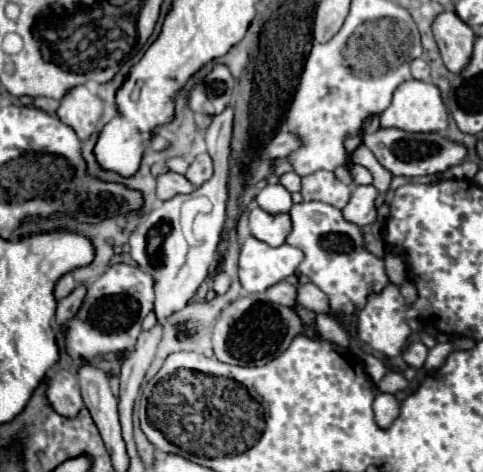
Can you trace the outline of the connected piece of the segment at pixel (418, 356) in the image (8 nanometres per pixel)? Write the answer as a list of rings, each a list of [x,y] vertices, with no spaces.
[[[411,341],[405,347],[405,351],[403,351],[403,359],[405,359],[407,365],[411,365],[415,369],[421,369],[423,363],[425,363],[425,359],[427,359],[427,351],[429,349],[421,341]]]

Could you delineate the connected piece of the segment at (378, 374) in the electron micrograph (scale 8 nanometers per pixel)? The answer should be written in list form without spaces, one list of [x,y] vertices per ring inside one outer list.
[[[373,357],[373,361],[365,361],[365,371],[373,379],[373,383],[379,383],[387,369],[385,369],[385,365],[377,357]]]

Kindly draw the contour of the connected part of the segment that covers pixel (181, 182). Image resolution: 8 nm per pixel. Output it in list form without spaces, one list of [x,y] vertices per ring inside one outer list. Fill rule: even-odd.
[[[169,171],[161,177],[157,177],[157,197],[159,199],[171,199],[179,193],[191,193],[191,191],[195,191],[195,185],[179,173]]]

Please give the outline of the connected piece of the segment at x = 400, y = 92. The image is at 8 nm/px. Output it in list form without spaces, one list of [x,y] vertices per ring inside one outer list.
[[[417,79],[401,83],[393,93],[391,105],[381,113],[381,127],[397,127],[397,129],[411,131],[411,133],[443,131],[443,129],[447,129],[447,123],[449,123],[447,107],[443,103],[439,87],[433,83],[417,81]]]

